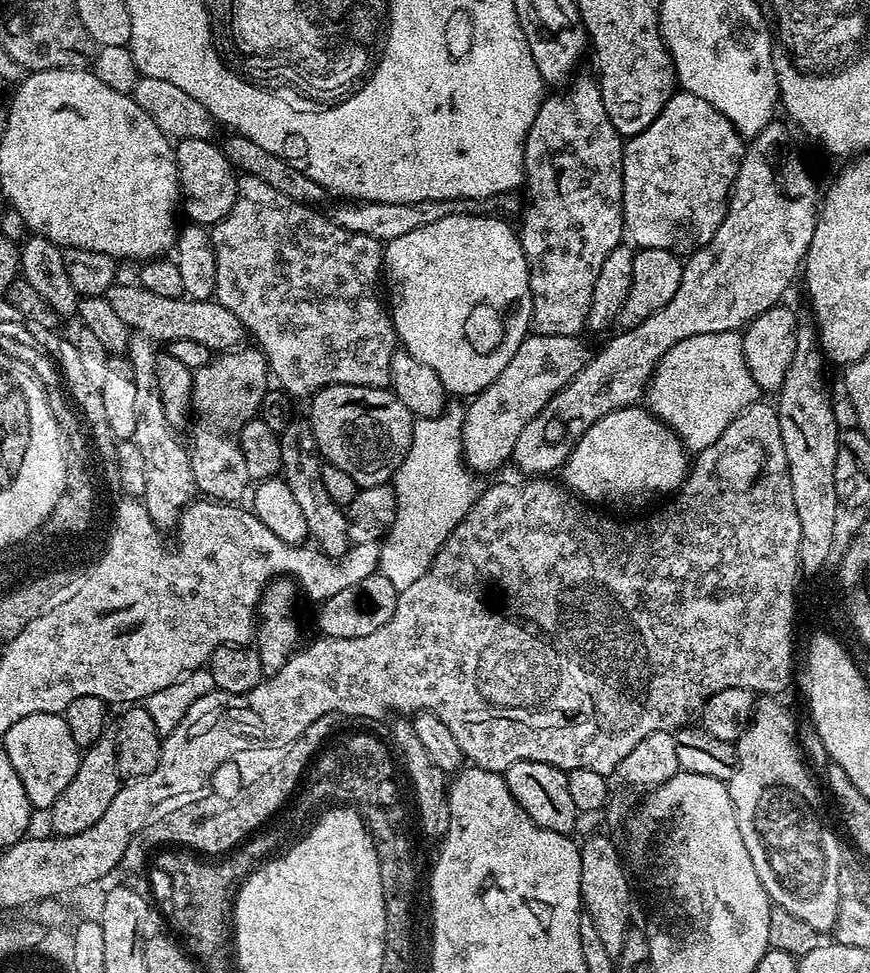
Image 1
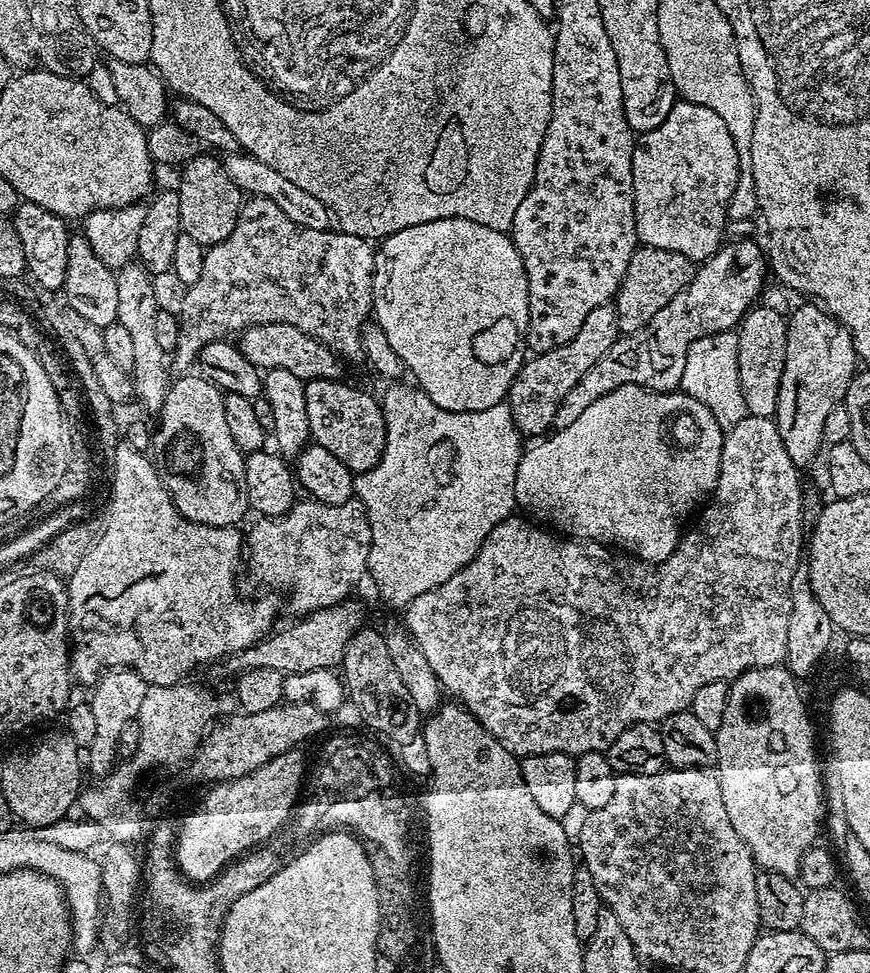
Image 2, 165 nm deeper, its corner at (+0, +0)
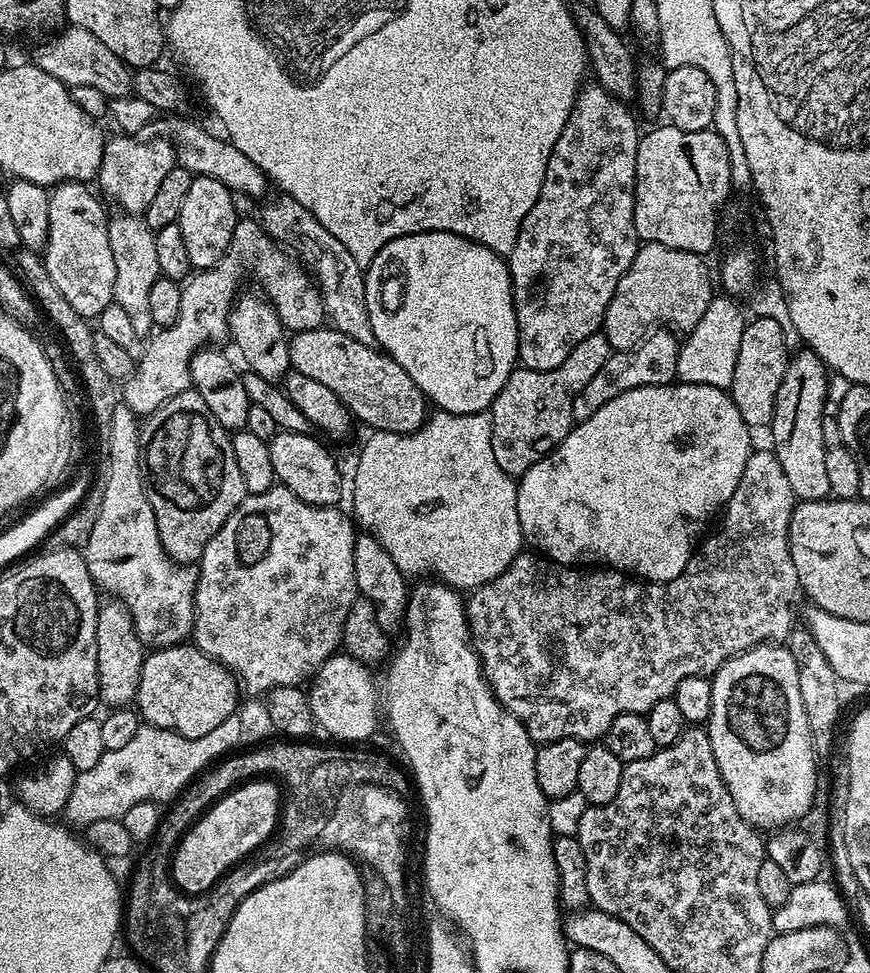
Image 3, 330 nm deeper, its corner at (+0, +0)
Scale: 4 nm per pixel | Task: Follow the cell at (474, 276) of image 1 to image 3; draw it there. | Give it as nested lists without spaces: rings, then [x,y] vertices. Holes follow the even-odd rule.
[[[419,232],[409,236],[396,236],[394,242],[386,242],[382,250],[376,252],[372,263],[367,265],[364,273],[366,286],[366,310],[370,314],[370,326],[374,326],[376,344],[392,359],[398,362],[414,378],[414,382],[429,401],[436,403],[435,407],[442,412],[454,414],[474,414],[488,412],[494,398],[506,386],[506,378],[510,378],[512,369],[518,364],[518,322],[516,307],[512,301],[512,279],[508,273],[505,257],[499,252],[490,250],[478,242],[468,240],[453,232]]]

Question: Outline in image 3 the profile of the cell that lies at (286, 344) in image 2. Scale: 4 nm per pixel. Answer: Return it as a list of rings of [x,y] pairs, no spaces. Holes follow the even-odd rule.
[[[331,326],[311,328],[295,333],[289,339],[291,371],[306,374],[314,382],[322,382],[334,394],[357,421],[369,424],[377,432],[416,432],[426,419],[426,397],[406,374],[398,362],[394,362],[379,347],[363,344]]]

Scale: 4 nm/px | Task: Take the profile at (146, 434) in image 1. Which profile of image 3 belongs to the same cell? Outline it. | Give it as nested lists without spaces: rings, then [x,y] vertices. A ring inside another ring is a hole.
[[[116,214],[108,221],[108,237],[110,250],[114,253],[112,299],[129,316],[136,337],[147,337],[154,328],[150,318],[150,289],[161,275],[158,270],[158,249],[154,246],[156,233],[146,226],[146,222],[139,215]]]

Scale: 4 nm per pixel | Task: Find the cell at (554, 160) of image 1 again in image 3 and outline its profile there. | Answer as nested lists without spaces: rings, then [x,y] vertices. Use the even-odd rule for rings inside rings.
[[[588,82],[581,87],[570,118],[558,142],[554,142],[538,202],[534,202],[534,206],[530,206],[530,214],[522,218],[518,242],[514,242],[514,250],[507,253],[506,263],[512,279],[512,301],[518,322],[518,360],[530,370],[554,370],[554,366],[562,366],[562,362],[570,358],[570,350],[574,350],[582,338],[590,338],[590,334],[601,331],[606,306],[610,306],[610,298],[614,298],[614,290],[622,274],[626,274],[630,262],[634,262],[636,257],[636,155],[642,132],[636,129],[636,120],[628,107],[625,101],[607,92],[597,82]],[[584,230],[600,230],[614,236],[614,252],[620,254],[620,260],[616,262],[618,268],[540,268],[544,252],[568,250],[568,242],[564,242],[564,238],[586,238],[586,242],[596,240],[596,234],[588,236]]]

